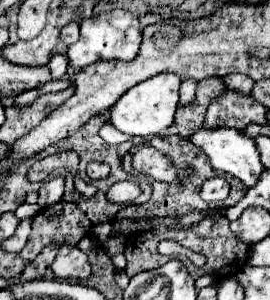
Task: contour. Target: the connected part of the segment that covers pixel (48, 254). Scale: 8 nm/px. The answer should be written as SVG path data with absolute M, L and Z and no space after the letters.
M53 243L53 245L47 245L27 267L25 271L21 273L21 281L35 281L35 279L55 279L53 271L51 271L51 263L55 259L59 251L59 243Z

